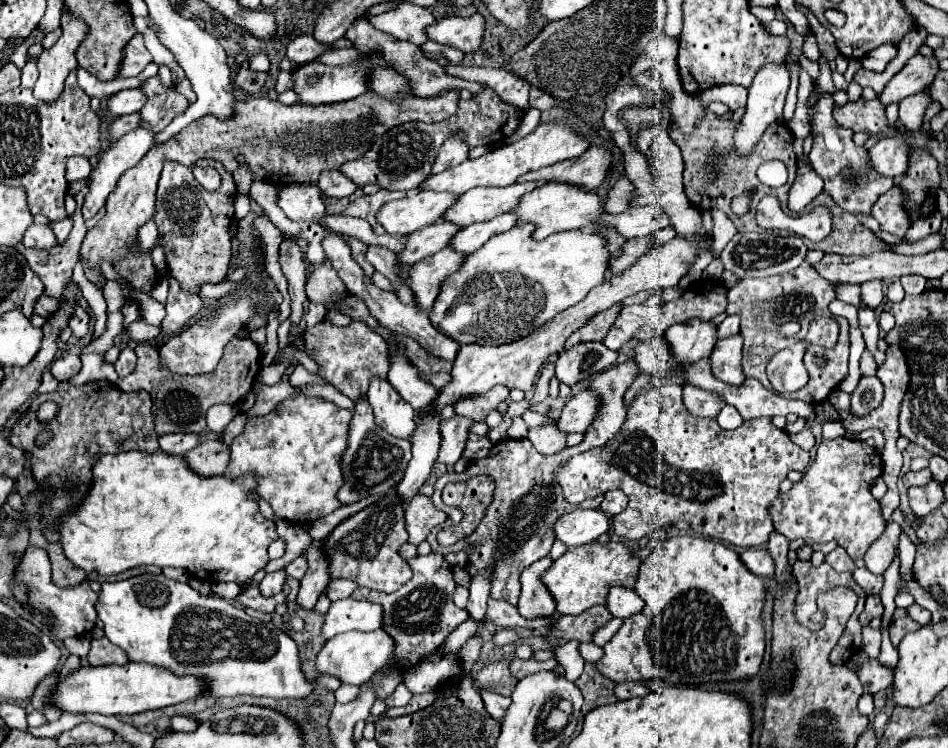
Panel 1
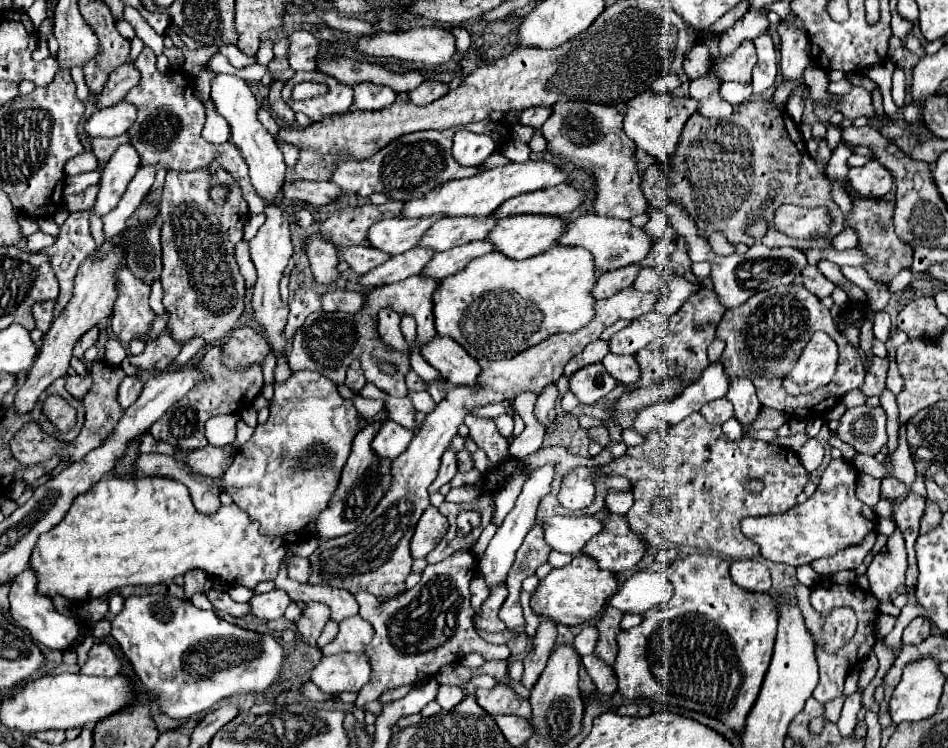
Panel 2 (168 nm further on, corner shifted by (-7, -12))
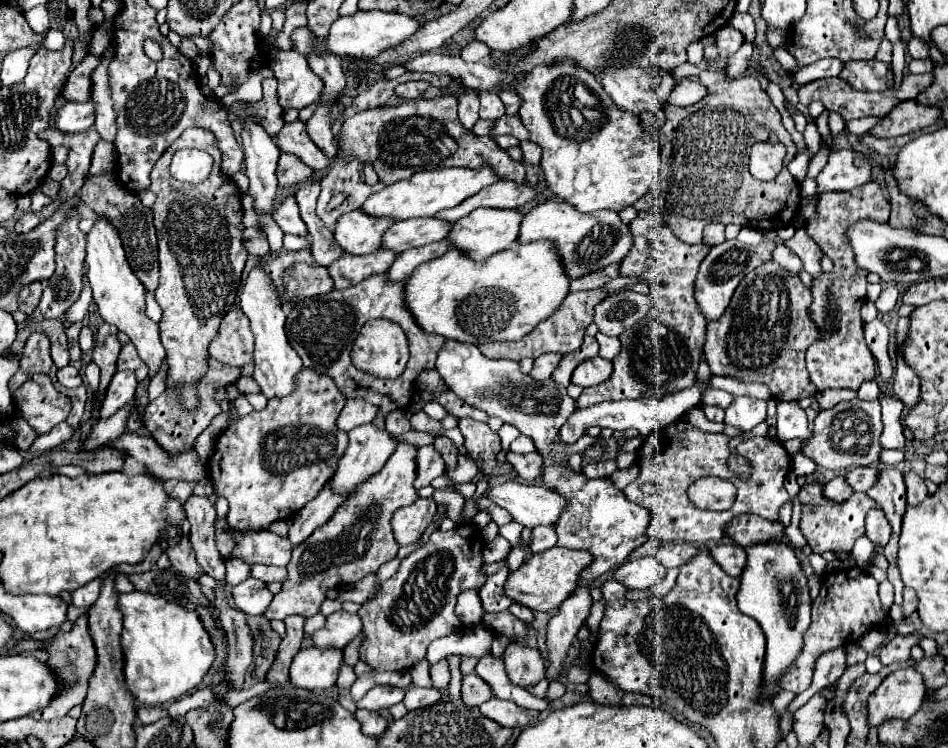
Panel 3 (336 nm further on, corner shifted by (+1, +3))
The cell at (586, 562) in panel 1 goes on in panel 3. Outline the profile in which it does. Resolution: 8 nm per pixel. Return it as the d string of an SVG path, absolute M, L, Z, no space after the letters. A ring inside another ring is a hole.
M553 547L547 549L543 553L533 555L531 559L527 559L515 573L509 575L507 583L505 583L505 593L535 611L555 611L579 585L581 581L581 571L585 567L589 567L589 563L593 561L591 553L579 549L565 549L565 547Z

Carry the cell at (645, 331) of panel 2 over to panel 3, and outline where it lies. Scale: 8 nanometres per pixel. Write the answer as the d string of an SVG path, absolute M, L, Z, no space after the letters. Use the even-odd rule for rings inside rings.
M633 291L611 295L595 309L595 323L603 335L619 337L635 323L643 319L651 309L649 295L639 295Z

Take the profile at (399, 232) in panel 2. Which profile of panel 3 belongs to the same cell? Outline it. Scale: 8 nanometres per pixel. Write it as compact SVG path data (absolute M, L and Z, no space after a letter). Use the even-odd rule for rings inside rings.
M363 211L345 213L335 227L335 239L345 253L351 255L367 255L381 247L383 233L395 221L387 221L387 217L367 217Z

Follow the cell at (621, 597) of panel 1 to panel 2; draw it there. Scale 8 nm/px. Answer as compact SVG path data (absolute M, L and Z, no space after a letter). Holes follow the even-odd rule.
M635 572L611 598L611 606L621 612L643 614L649 608L671 600L673 586L663 572Z

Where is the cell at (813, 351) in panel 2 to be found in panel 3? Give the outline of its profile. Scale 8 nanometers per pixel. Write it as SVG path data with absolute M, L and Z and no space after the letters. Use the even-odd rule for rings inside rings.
M869 181L867 185L855 187L851 191L821 193L817 219L805 223L805 231L819 243L823 253L835 263L835 269L831 273L823 273L821 277L817 277L811 287L813 303L809 309L813 321L821 327L823 337L821 341L814 342L807 349L805 361L811 381L819 391L839 389L839 387L859 389L863 381L875 379L877 375L875 357L871 357L871 351L867 349L863 337L863 321L859 315L869 285L867 271L855 265L855 253L851 253L851 245L847 245L847 237L843 237L847 225L853 225L855 221L861 219L871 219L879 223L887 223L889 219L889 201L885 199L879 183L875 181Z

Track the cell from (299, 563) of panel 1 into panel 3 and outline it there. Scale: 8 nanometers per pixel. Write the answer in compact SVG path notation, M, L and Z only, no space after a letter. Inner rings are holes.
M263 529L253 531L249 535L239 535L233 557L239 557L251 565L263 563L285 567L287 561L291 561L291 551L293 551L291 541Z

